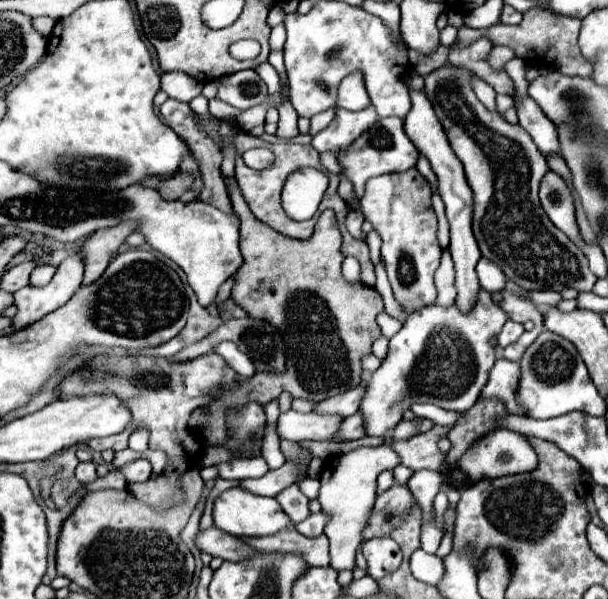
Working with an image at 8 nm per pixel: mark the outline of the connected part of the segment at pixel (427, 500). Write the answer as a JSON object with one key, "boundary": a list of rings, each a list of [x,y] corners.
{"boundary":[[[417,471],[407,483],[407,487],[411,489],[419,507],[423,509],[423,525],[429,525],[429,521],[431,521],[433,499],[439,493],[441,483],[443,483],[443,475],[439,471]]]}

